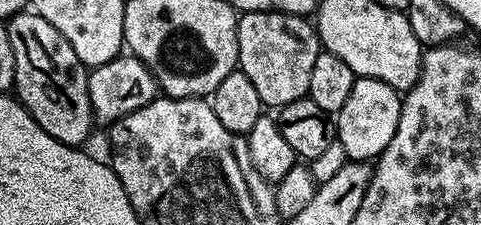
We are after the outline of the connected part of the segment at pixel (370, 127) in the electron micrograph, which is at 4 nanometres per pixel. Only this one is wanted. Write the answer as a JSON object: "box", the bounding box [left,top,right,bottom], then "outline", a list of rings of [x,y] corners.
{"box":[335,78,401,161],"outline":[[[357,78],[354,90],[350,90],[350,98],[346,98],[346,106],[335,113],[336,140],[345,148],[348,160],[375,161],[390,146],[390,138],[394,138],[394,130],[398,130],[400,117],[401,93],[395,92],[386,82],[366,78]]]}

